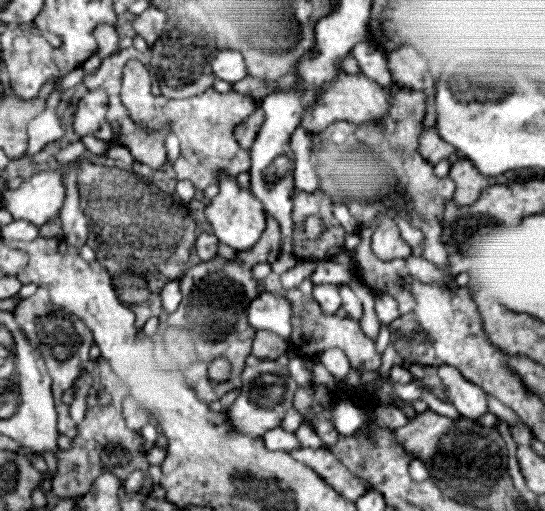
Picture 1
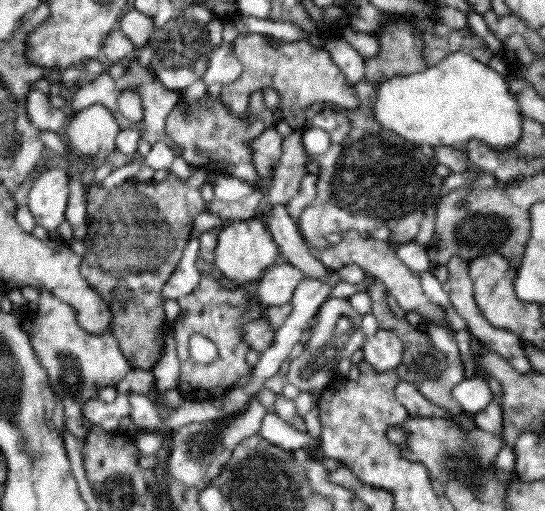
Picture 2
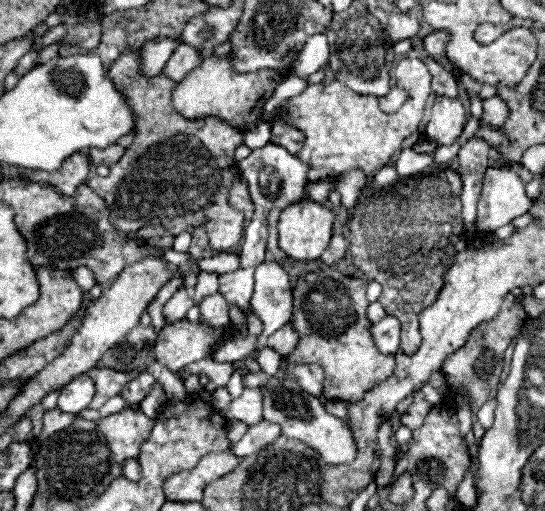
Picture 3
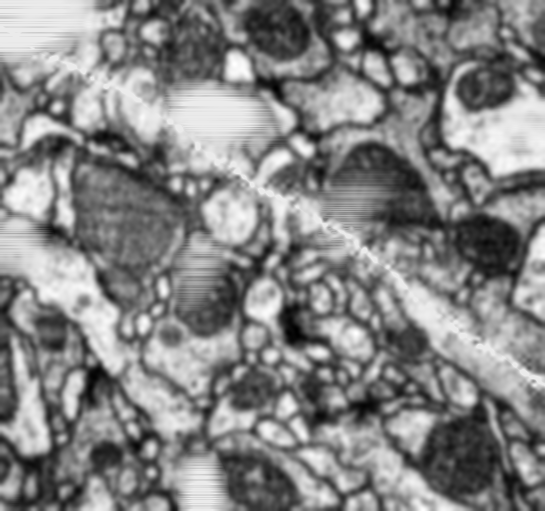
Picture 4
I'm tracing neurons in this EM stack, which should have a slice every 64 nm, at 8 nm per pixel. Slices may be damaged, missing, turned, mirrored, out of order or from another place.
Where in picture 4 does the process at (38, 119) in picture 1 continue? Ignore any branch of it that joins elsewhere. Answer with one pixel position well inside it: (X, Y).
(39, 124)

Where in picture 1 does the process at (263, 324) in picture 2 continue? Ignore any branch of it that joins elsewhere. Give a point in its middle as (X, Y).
(267, 345)

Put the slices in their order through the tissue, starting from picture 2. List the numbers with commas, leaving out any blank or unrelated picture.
2, 3, 4, 1

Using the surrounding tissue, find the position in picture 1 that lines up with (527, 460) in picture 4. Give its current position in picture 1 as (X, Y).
(535, 466)

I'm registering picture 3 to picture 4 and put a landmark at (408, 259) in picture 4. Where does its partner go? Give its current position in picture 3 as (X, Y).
(143, 251)

